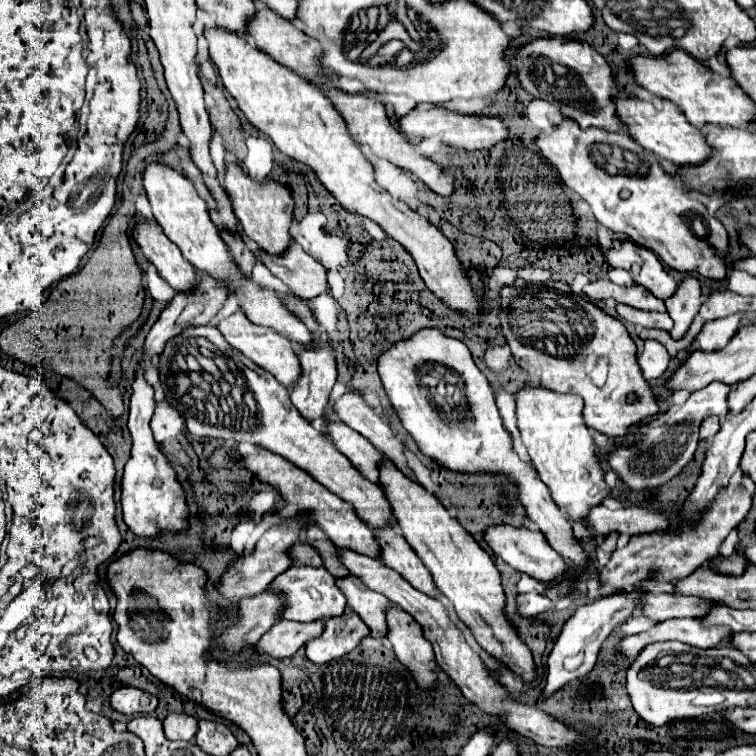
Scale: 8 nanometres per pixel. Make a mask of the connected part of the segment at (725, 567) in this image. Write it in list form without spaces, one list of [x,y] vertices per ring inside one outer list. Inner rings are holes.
[[[734,549],[734,553],[728,555],[728,557],[716,555],[716,557],[712,559],[712,567],[710,567],[710,569],[716,571],[716,573],[722,573],[722,575],[740,577],[740,575],[744,575],[746,567],[748,567],[748,559],[746,559],[744,551]]]

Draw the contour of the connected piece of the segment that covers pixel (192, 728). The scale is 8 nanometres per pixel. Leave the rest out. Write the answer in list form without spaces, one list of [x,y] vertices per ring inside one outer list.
[[[168,713],[162,725],[164,725],[166,737],[172,741],[176,739],[192,741],[196,735],[196,719],[190,717],[188,713]]]

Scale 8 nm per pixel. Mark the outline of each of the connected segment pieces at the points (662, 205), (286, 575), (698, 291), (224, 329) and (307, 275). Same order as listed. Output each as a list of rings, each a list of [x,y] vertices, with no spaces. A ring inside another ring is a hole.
[[[564,119],[560,125],[554,125],[550,133],[538,133],[536,145],[558,171],[560,179],[588,201],[594,217],[610,231],[650,249],[676,271],[700,273],[710,279],[726,277],[724,257],[728,253],[728,233],[724,225],[720,225],[716,217],[708,217],[706,207],[684,195],[682,187],[670,185],[666,173],[654,161],[654,155],[632,141],[628,133],[610,133],[598,127],[582,129],[574,119]],[[596,143],[638,153],[650,167],[648,175],[608,175],[590,159],[590,151]]]
[[[290,565],[276,581],[272,581],[270,589],[284,591],[286,593],[286,611],[282,613],[282,619],[292,621],[316,621],[326,617],[336,617],[346,607],[346,597],[336,589],[334,577],[324,567],[306,567],[306,565]]]
[[[684,277],[678,283],[676,293],[666,299],[666,309],[674,319],[674,327],[670,331],[674,339],[680,339],[688,331],[694,315],[700,309],[702,303],[700,299],[702,299],[702,287],[696,277]]]
[[[238,309],[236,313],[232,313],[230,317],[222,319],[218,325],[218,331],[224,335],[224,339],[234,347],[238,349],[242,355],[246,355],[248,359],[252,359],[256,365],[260,365],[264,371],[272,373],[282,385],[290,385],[296,381],[296,377],[300,375],[300,361],[294,353],[294,347],[290,341],[286,341],[284,335],[276,333],[274,329],[270,327],[264,327],[264,325],[254,325],[252,321],[248,321],[248,317],[244,315],[242,309]]]
[[[290,243],[288,249],[280,255],[270,255],[262,249],[258,249],[258,255],[262,263],[272,271],[272,275],[286,283],[286,287],[298,297],[312,299],[328,291],[326,269],[298,243]]]

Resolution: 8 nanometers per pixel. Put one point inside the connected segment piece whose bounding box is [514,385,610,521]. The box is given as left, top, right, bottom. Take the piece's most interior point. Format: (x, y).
(562, 451)

